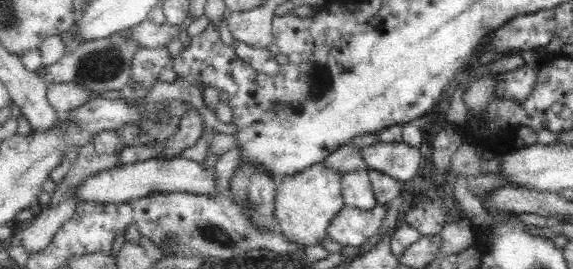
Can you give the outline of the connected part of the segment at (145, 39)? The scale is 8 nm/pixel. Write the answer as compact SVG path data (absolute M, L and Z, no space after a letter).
M145 20L141 25L133 26L121 34L125 39L137 41L141 47L155 48L155 46L165 47L165 44L171 38L177 38L179 32L184 28L186 24L177 26L164 23L156 26L153 22Z

